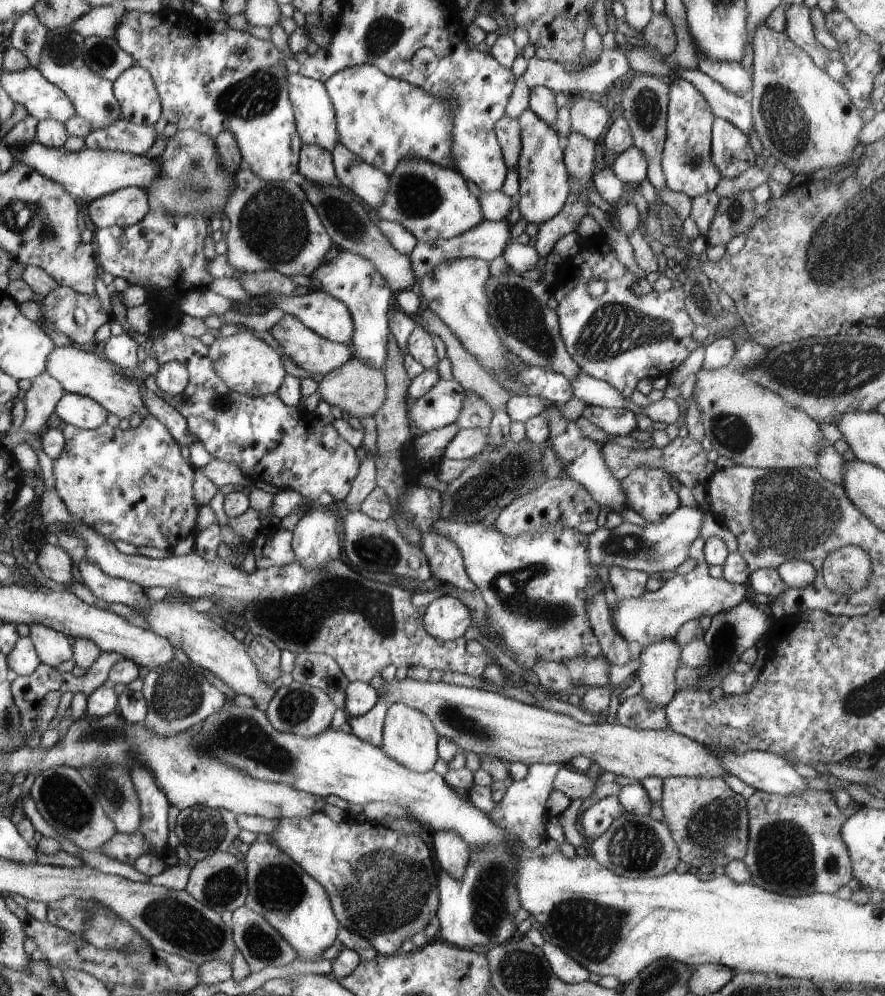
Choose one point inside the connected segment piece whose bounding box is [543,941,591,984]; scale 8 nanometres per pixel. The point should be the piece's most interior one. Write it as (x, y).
(566, 969)

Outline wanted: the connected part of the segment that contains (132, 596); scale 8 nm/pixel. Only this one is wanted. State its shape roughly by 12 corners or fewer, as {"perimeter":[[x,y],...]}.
{"perimeter":[[78,562],[81,584],[96,598],[144,610],[144,587]]}

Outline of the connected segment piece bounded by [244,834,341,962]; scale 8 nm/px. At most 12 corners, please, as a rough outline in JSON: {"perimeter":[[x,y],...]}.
{"perimeter":[[270,834],[244,856],[245,907],[318,961],[341,930],[326,890]]}

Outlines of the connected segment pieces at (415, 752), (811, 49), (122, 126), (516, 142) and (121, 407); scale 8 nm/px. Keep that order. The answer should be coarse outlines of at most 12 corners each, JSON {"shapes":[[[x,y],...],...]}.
{"shapes":[[[390,704],[381,748],[412,772],[434,769],[438,732],[420,710]],[[810,9],[786,10],[784,33],[818,68],[830,63],[829,52],[814,36]],[[116,120],[84,138],[85,148],[147,155],[155,125]],[[504,114],[493,130],[509,171],[522,148],[518,120]],[[75,344],[54,346],[48,376],[130,421],[150,412],[138,378]]]}

